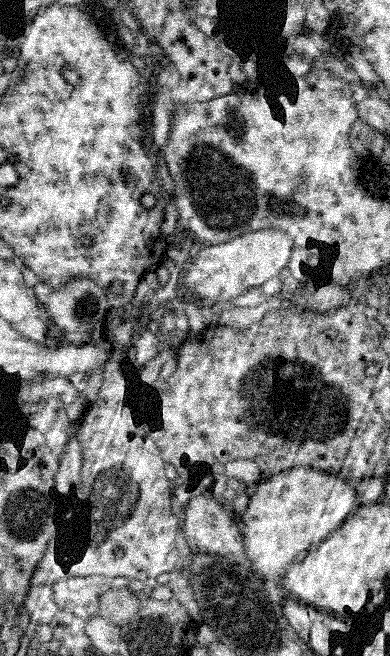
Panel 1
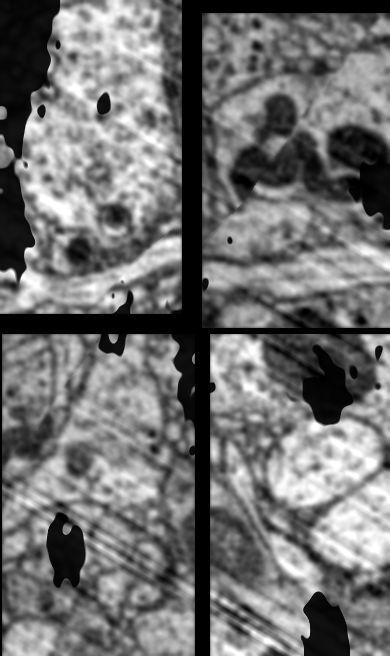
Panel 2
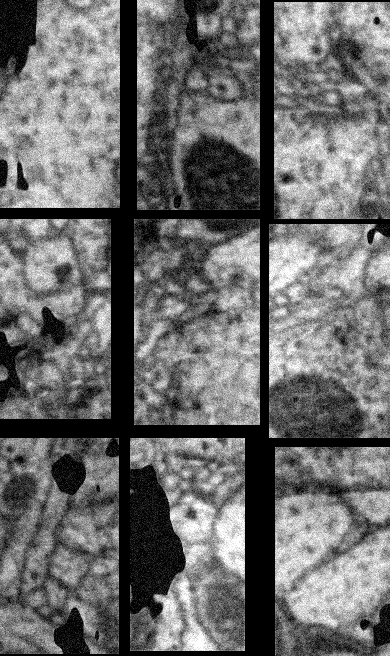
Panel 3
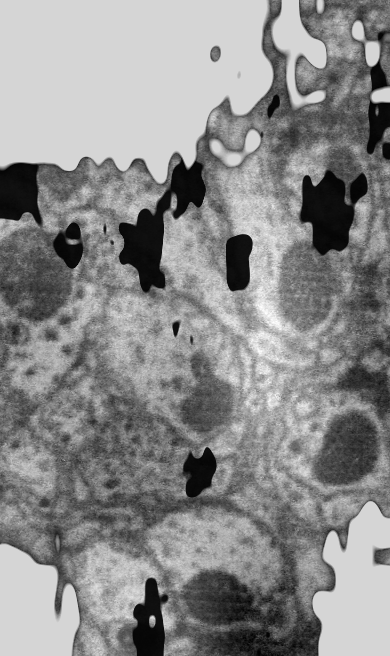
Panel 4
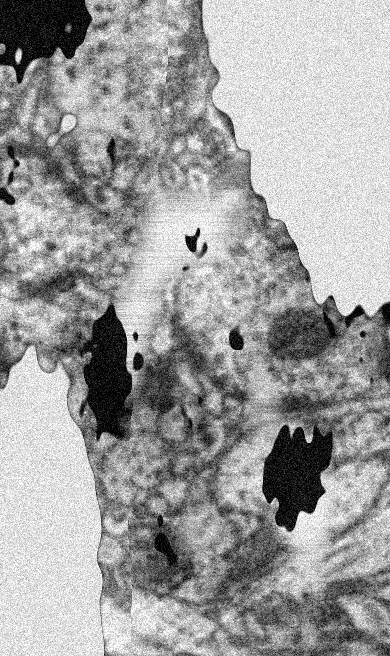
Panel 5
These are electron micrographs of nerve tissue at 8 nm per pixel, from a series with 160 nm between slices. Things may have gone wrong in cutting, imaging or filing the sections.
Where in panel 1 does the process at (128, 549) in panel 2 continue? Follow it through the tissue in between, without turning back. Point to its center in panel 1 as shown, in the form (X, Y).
(118, 605)

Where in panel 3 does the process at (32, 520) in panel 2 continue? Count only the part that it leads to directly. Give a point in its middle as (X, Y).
(70, 565)

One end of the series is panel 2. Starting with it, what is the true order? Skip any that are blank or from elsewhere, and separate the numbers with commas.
2, 1, 3, 5, 4

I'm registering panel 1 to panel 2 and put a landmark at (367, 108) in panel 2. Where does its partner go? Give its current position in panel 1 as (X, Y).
(312, 141)

